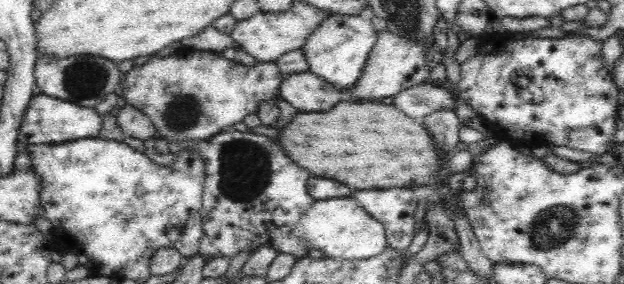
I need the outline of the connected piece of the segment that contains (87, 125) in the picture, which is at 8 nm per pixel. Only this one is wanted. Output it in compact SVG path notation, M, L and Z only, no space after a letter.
M48 95L33 96L24 111L20 129L18 129L18 143L21 147L27 144L58 144L64 141L74 141L86 138L98 138L102 129L104 116L92 107L79 107L70 101L61 101Z

